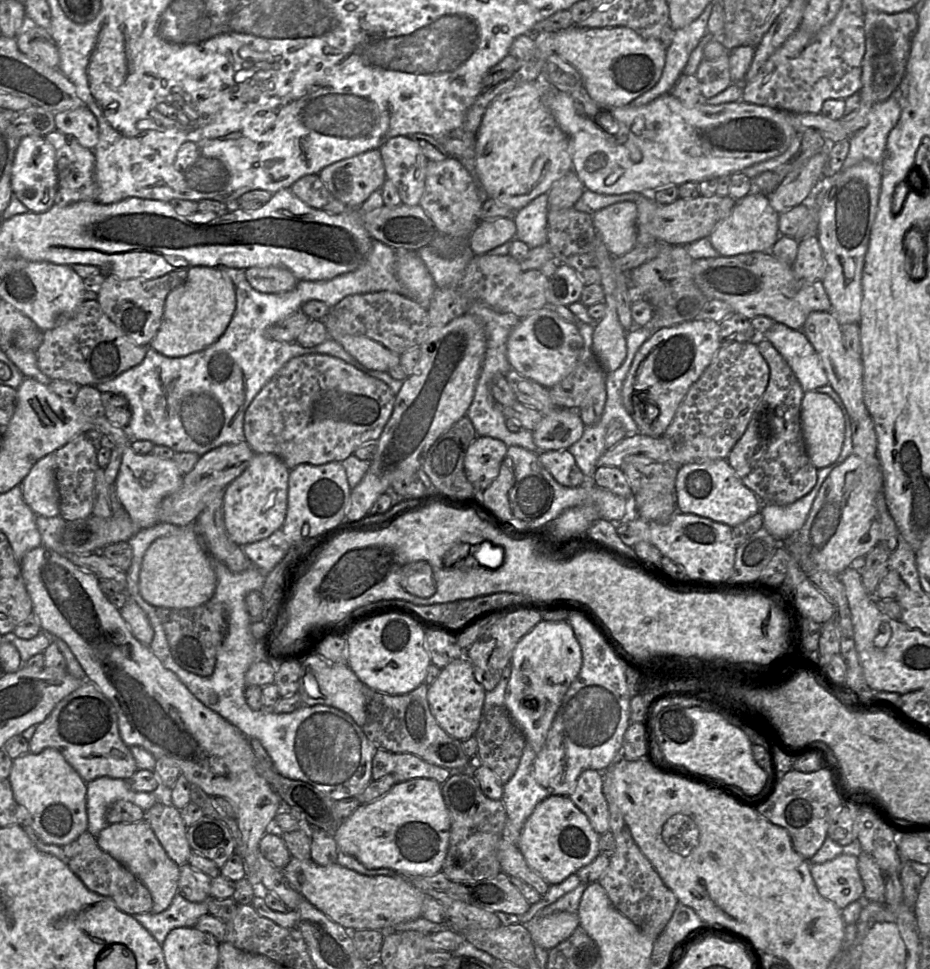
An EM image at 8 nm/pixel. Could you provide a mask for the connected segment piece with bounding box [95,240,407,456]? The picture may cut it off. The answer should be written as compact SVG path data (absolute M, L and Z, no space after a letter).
M373 240L369 255L356 270L325 281L299 281L293 290L277 294L262 293L252 288L244 269L218 266L216 268L226 273L234 283L236 309L226 331L216 342L204 350L183 357L167 357L149 347L144 360L139 365L95 387L101 392L123 395L127 399L132 417L126 432L132 437L132 443L137 440L149 440L155 445L168 446L176 453L194 452L200 456L225 444L239 444L246 441L244 419L247 408L272 377L294 357L306 354L327 354L342 359L365 374L385 382L397 395L404 381L392 378L388 372L368 369L331 338L320 345L306 348L296 342L281 342L266 337L266 329L270 325L301 310L302 305L310 300L322 301L329 307L334 307L346 296L353 294L391 291L406 296L407 291L396 276L396 258L397 251L378 240Z

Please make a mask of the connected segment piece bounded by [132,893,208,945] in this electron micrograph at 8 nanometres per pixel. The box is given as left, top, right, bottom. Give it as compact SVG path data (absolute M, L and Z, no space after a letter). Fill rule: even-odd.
M177 893L163 912L132 916L162 945L170 931L181 927L194 927L205 914L208 914L207 902L190 902Z

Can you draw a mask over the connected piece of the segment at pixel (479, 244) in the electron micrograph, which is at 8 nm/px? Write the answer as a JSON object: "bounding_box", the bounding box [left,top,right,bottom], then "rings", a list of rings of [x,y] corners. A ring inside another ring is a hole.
{"bounding_box":[469,217,515,255],"rings":[[[513,217],[480,220],[469,237],[469,246],[475,255],[483,255],[512,241],[515,236]]]}

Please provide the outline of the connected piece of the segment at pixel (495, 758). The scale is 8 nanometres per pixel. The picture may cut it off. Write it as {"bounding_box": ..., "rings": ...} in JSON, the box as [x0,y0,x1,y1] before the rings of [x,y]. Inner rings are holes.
{"bounding_box":[474,705,526,785],"rings":[[[503,705],[488,710],[483,709],[483,715],[474,737],[477,741],[477,763],[490,768],[502,785],[507,783],[515,774],[526,745],[522,730],[512,719],[507,708]]]}

